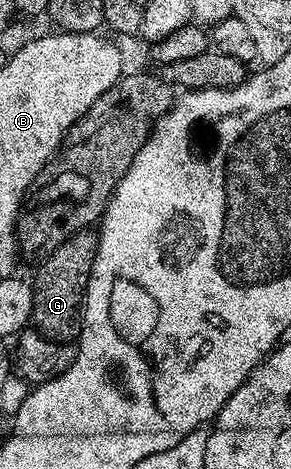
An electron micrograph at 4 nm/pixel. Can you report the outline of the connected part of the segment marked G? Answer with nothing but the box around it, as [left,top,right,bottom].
[29,228,99,343]

